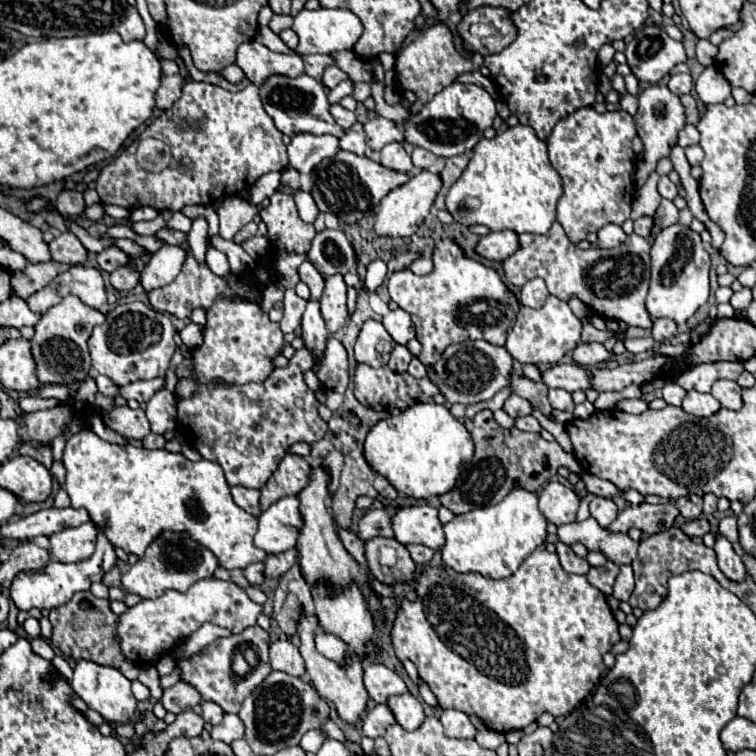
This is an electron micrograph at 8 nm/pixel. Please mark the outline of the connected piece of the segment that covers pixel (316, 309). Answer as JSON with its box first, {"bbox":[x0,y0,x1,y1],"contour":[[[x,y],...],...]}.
{"bbox":[302,299,328,359],"contour":[[[310,299],[306,303],[306,311],[302,315],[302,337],[304,337],[304,345],[308,349],[316,351],[316,355],[320,359],[324,343],[328,339],[328,329],[326,329],[326,323],[322,321],[322,313],[320,313],[320,303],[318,301]]]}

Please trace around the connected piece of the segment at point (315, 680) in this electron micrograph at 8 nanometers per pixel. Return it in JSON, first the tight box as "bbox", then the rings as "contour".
{"bbox":[298,611,368,723],"contour":[[[302,611],[300,613],[300,619],[298,619],[298,637],[300,637],[300,653],[302,653],[304,661],[306,661],[306,673],[310,675],[312,685],[318,691],[318,695],[324,697],[326,701],[334,703],[338,715],[344,721],[356,723],[360,719],[360,713],[368,705],[368,693],[366,693],[366,689],[362,685],[362,663],[360,661],[340,663],[340,661],[326,659],[322,653],[318,653],[316,643],[314,643],[314,637],[316,637],[316,631],[318,629],[322,629],[320,623],[318,623],[318,619],[314,615]]]}

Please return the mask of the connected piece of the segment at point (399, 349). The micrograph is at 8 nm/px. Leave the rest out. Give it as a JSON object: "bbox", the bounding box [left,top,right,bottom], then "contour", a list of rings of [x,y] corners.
{"bbox":[388,345,412,373],"contour":[[[394,345],[392,355],[390,355],[390,361],[388,361],[388,367],[394,373],[404,373],[408,369],[410,361],[412,361],[412,353],[406,347],[402,347],[402,345]]]}

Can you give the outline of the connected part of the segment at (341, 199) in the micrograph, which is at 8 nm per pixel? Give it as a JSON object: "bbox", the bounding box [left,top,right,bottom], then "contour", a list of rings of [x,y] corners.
{"bbox":[312,151,410,223],"contour":[[[338,151],[334,157],[328,157],[314,169],[314,187],[312,197],[320,211],[334,213],[346,223],[360,221],[364,215],[370,215],[380,205],[382,197],[386,197],[392,189],[404,185],[410,175],[392,171],[368,157],[358,157],[350,151]]]}

